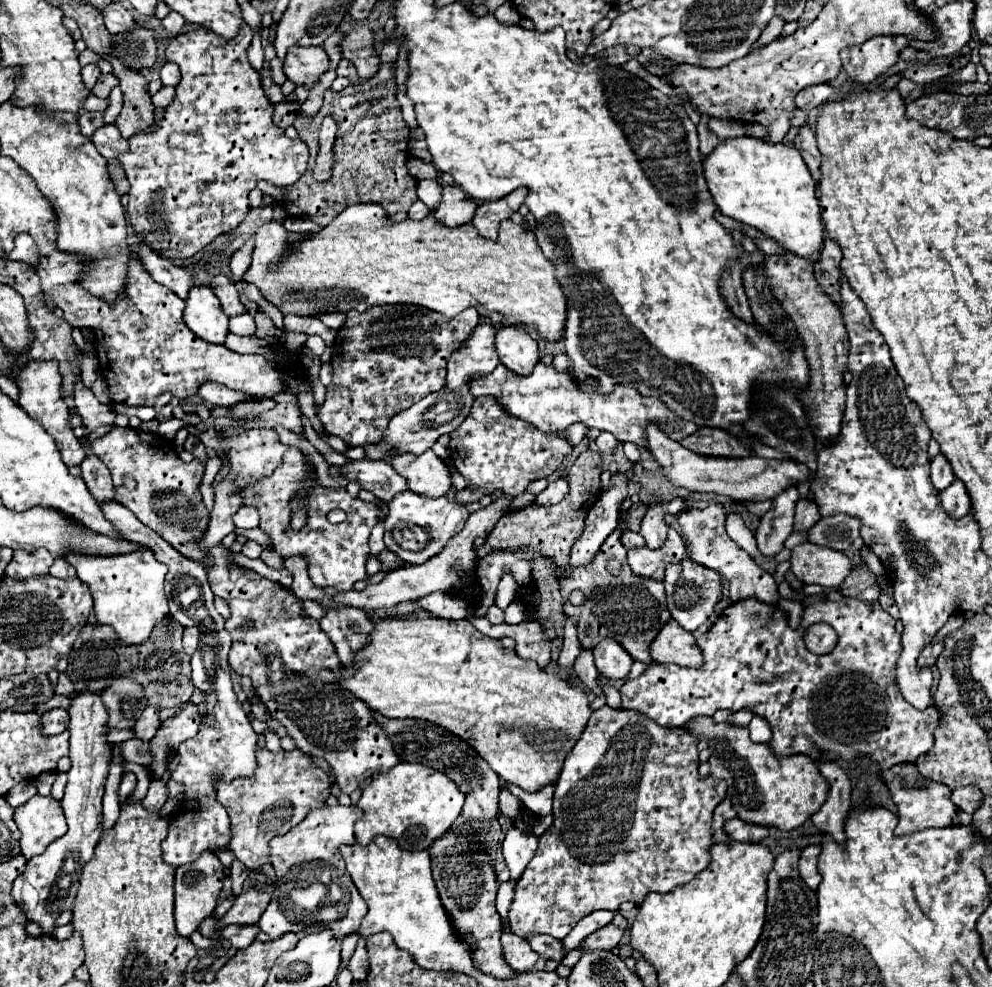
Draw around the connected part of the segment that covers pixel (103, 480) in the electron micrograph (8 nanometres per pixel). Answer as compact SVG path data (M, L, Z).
M88 439L88 441L84 443L84 449L88 451L88 455L86 455L86 459L82 461L82 465L80 465L80 469L82 469L82 479L86 481L88 491L94 495L96 501L114 499L114 485L112 485L112 479L110 479L110 471L108 471L108 467L100 461L100 457L90 451L90 447L92 447L92 441Z

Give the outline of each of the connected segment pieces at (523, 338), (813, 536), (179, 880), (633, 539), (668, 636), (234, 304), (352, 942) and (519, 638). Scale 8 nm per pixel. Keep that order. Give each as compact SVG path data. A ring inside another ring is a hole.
M516 325L496 327L496 351L500 363L520 375L532 373L540 359L536 341Z
M838 513L832 517L822 517L810 529L810 543L824 545L844 553L856 553L864 545L860 537L860 519L850 517L846 513Z
M202 853L194 865L182 865L175 871L174 882L174 917L176 929L182 937L190 937L198 925L214 913L216 901L222 891L224 869L214 853Z
M624 529L624 531L622 531L622 543L624 543L624 547L628 547L628 549L632 549L632 547L642 547L642 545L644 545L644 537L642 537L640 533L634 533L634 531L630 531L630 529Z
M674 619L662 629L662 633L658 633L650 653L654 653L656 663L676 663L694 669L704 667L704 655L696 645L694 635L682 629Z
M216 275L212 279L212 283L210 283L210 289L220 299L220 305L222 305L222 309L224 309L224 313L228 317L236 317L236 315L246 311L244 303L240 301L240 293L238 293L238 289L236 289L236 285L234 285L234 281L230 277Z
M350 933L348 937L342 939L342 963L348 963L348 959L352 957L354 947L356 947L356 941L358 941L358 935L356 933Z
M474 615L468 617L472 625L488 635L488 637L510 637L516 641L516 653L522 659L534 659L540 667L546 667L550 661L550 637L546 635L542 621L524 621L520 625L500 623L494 625L488 619L476 619Z

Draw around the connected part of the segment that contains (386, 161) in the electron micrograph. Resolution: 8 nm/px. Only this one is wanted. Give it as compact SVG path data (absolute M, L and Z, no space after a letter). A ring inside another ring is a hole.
M394 63L380 65L376 73L376 85L372 89L344 89L340 93L326 91L324 105L314 117L298 115L294 127L300 133L300 139L310 147L310 167L308 171L290 187L276 187L266 181L258 183L258 189L270 197L294 219L304 219L316 225L328 225L334 219L334 213L346 209L352 203L380 203L386 205L386 213L394 217L394 221L402 221L408 217L410 205L418 199L416 197L416 179L408 173L406 159L408 159L408 139L410 131L406 121L402 119L400 105L394 97L396 93L396 79L394 79ZM330 115L338 123L338 137L334 141L334 163L332 163L332 177L328 181L314 179L314 159L318 155L318 127L322 119Z

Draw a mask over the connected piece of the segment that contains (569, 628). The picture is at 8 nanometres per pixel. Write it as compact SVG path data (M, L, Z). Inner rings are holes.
M564 615L564 647L562 647L560 659L558 659L560 667L564 667L564 669L572 667L574 665L574 659L580 653L580 649L582 647L580 647L578 635L576 635L576 625L574 625L574 621L568 615Z

